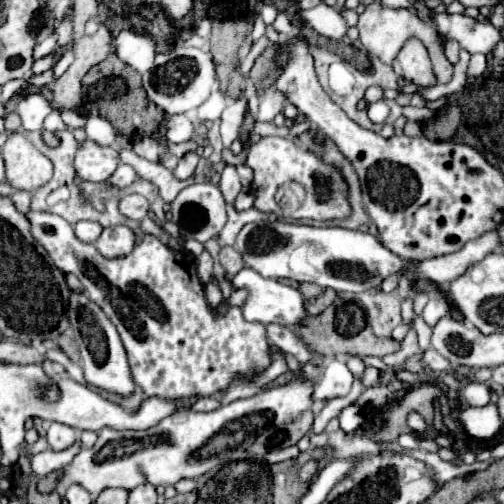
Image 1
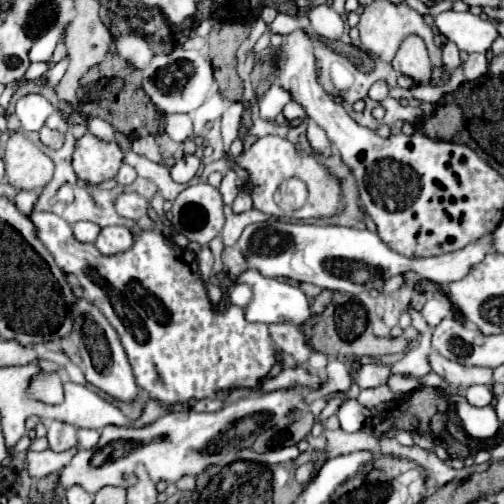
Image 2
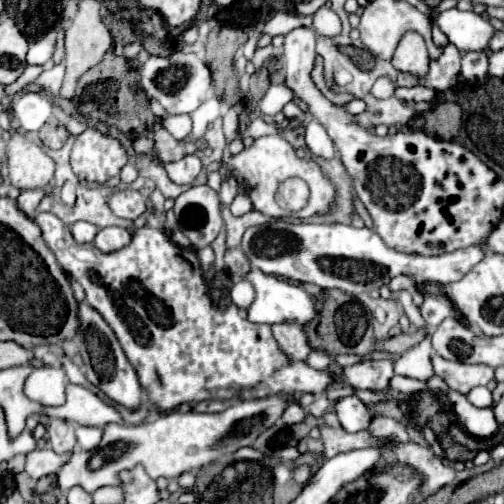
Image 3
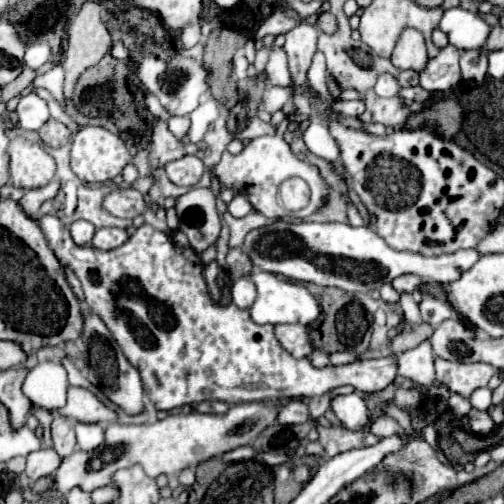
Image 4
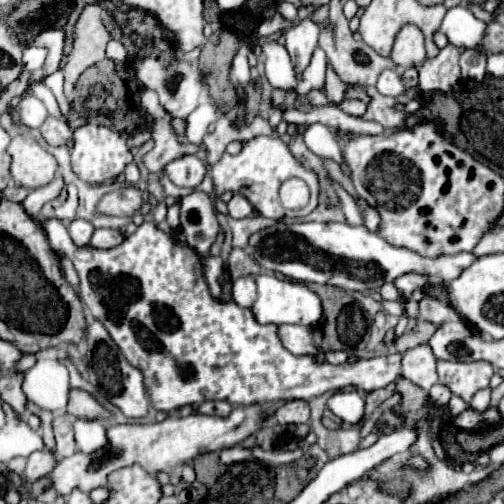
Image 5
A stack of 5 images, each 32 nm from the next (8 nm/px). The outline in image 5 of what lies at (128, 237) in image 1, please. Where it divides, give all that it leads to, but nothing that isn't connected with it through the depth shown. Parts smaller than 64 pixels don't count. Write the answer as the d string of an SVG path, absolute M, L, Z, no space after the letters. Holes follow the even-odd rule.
M98 228L98 230L92 234L90 246L94 246L94 248L102 248L102 250L108 250L108 248L118 246L124 238L126 238L126 236L124 236L124 232L120 232L120 230Z

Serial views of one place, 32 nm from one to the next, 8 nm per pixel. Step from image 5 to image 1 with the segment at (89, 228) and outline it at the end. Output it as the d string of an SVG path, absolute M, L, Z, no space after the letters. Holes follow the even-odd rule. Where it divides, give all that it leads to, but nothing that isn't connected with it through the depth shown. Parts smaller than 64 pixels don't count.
M78 222L74 230L82 242L96 242L102 232L102 226L98 222Z

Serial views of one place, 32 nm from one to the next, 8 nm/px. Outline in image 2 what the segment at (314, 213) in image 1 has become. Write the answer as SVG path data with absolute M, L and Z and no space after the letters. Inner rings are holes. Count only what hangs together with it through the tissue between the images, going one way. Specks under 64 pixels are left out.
M264 136L258 138L250 148L246 148L238 158L238 166L250 170L250 182L248 182L248 190L252 194L253 207L268 216L284 216L284 210L280 210L280 206L274 202L274 192L278 190L278 186L288 180L288 178L298 178L308 186L310 198L306 200L306 204L294 212L294 218L332 218L336 214L344 212L344 202L342 202L342 188L340 182L336 180L336 176L332 176L316 158L314 154L304 154L298 152L296 146L280 136Z

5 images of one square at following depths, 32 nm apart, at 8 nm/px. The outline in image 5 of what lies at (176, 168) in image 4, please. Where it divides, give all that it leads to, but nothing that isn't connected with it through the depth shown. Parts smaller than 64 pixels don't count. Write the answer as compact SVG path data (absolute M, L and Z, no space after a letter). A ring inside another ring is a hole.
M182 156L174 162L170 162L164 168L164 172L176 186L196 188L206 174L206 164L198 156Z

